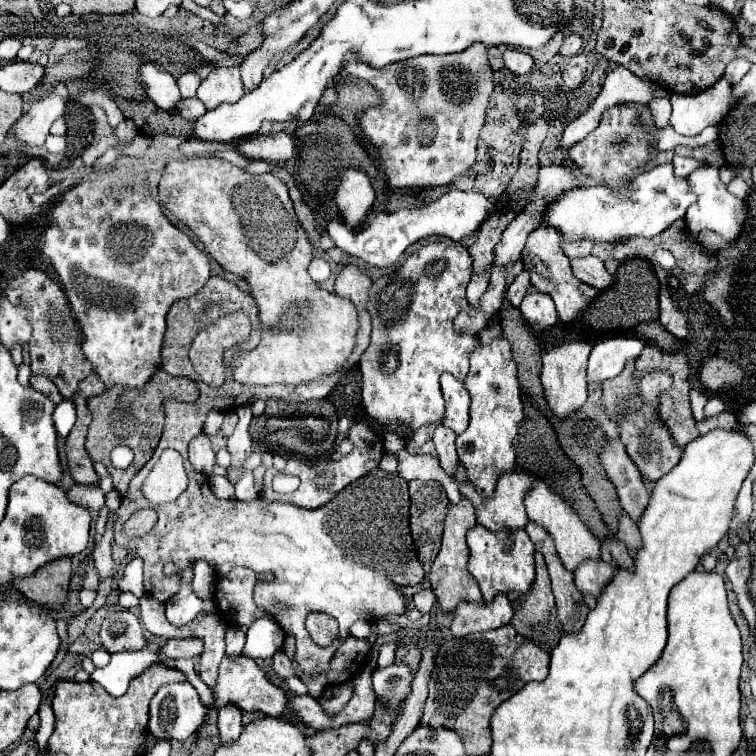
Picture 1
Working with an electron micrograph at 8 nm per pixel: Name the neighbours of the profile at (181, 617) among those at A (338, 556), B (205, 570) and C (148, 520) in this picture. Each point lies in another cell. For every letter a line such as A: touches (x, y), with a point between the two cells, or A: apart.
A: touches (178, 584)
B: touches (192, 586)
C: apart

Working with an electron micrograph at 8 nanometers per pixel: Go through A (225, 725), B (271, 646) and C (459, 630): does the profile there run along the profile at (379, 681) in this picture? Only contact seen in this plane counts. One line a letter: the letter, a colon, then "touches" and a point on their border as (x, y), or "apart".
A: apart
B: apart
C: apart

